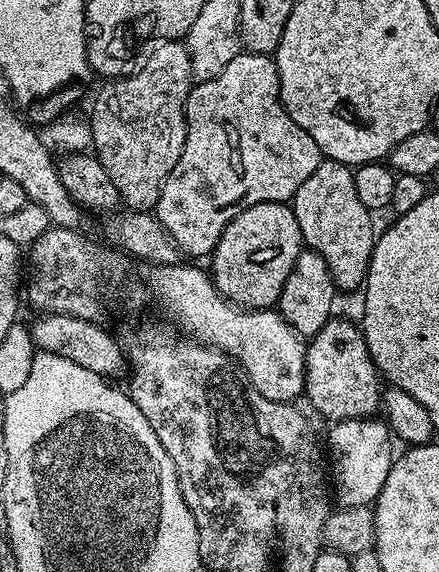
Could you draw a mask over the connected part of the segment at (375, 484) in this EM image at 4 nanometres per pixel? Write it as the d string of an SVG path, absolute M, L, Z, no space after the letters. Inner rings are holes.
M374 417L348 419L333 422L328 429L329 435L328 457L332 462L332 493L337 504L344 509L361 505L373 506L380 491L384 491L384 479L388 468L386 452L390 449L390 441L392 442L389 425L385 420Z

